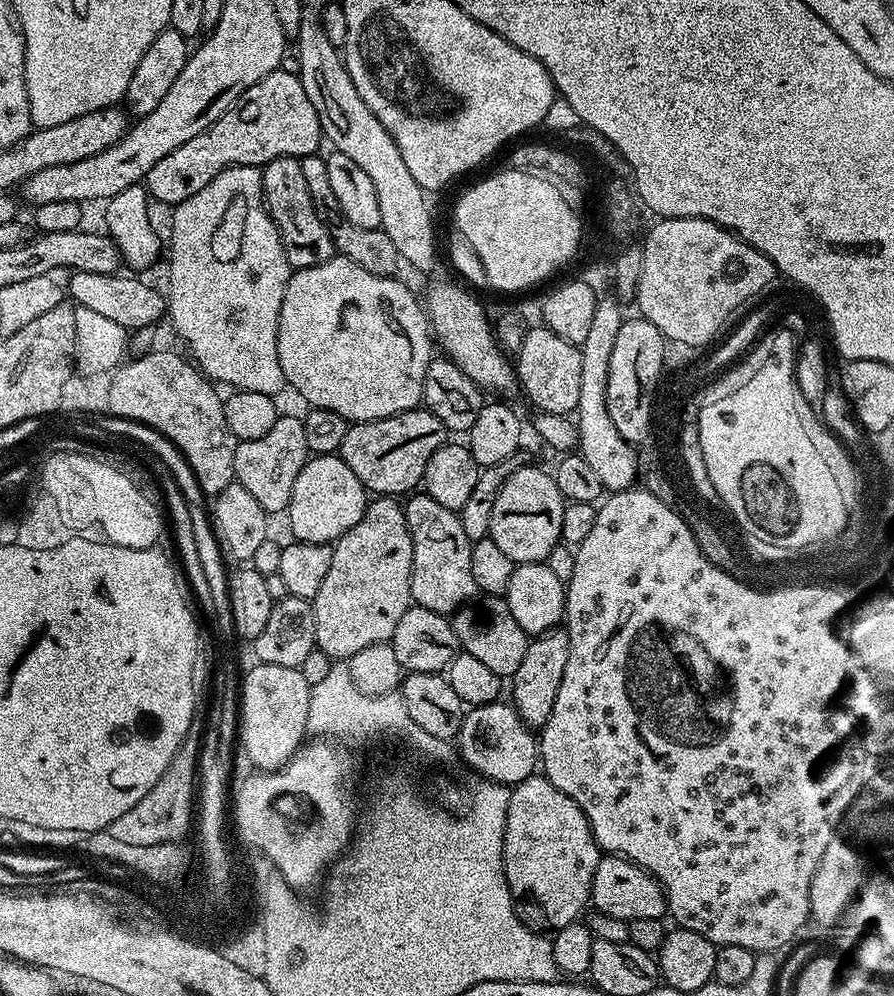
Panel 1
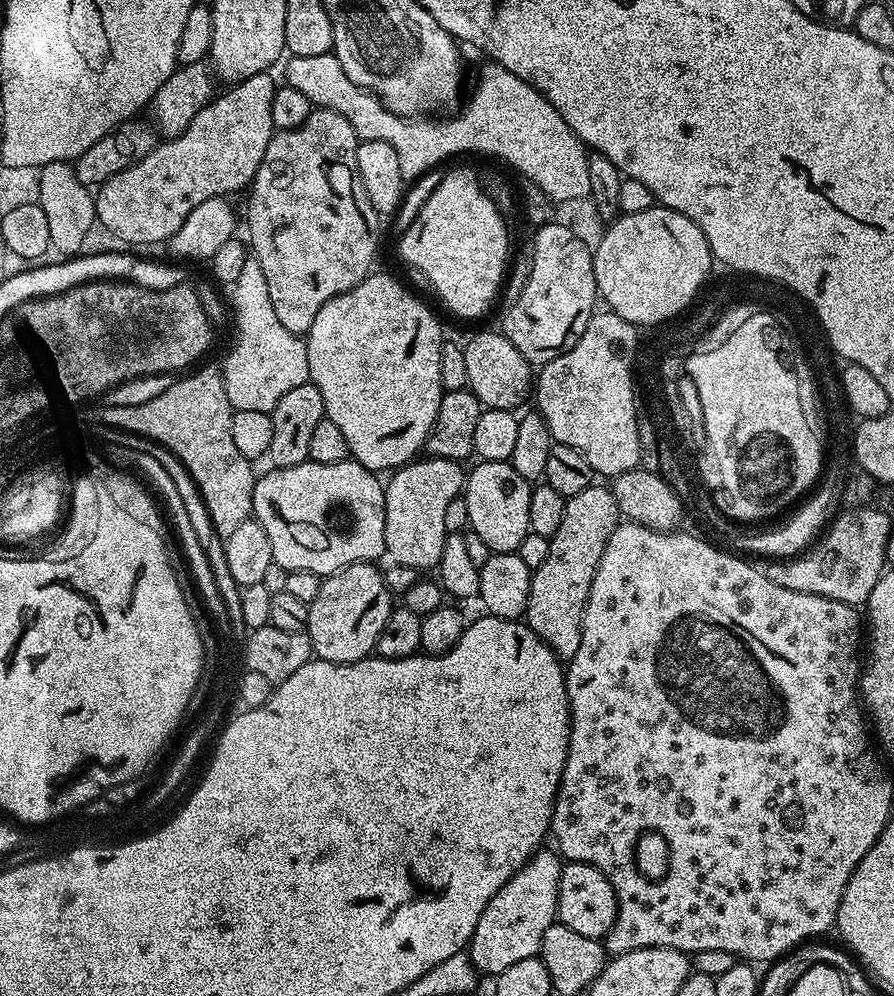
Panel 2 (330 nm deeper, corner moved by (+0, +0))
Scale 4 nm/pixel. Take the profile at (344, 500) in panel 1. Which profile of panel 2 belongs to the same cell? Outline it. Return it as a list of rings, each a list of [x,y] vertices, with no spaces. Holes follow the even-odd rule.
[[[349,458],[337,464],[314,464],[305,462],[289,468],[272,468],[265,476],[261,475],[254,486],[254,498],[252,499],[252,516],[266,530],[266,538],[270,538],[270,550],[272,551],[272,563],[282,566],[287,572],[294,570],[310,570],[320,577],[331,576],[333,572],[340,572],[351,564],[366,564],[379,561],[379,556],[385,555],[384,531],[386,530],[386,510],[384,509],[384,484],[377,473],[363,468],[355,460]]]

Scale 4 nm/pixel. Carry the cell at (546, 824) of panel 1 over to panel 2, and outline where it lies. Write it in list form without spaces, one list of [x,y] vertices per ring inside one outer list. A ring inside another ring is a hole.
[[[541,850],[535,852],[524,865],[517,870],[490,898],[486,910],[482,910],[482,918],[478,918],[478,926],[472,935],[472,942],[466,949],[466,955],[476,967],[477,973],[484,972],[489,978],[510,970],[514,962],[522,962],[522,958],[530,958],[539,953],[542,946],[542,934],[557,923],[556,907],[558,906],[558,882],[562,860],[555,851]]]

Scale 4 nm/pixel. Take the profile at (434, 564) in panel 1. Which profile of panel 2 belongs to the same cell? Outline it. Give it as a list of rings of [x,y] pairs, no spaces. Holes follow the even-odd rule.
[[[437,456],[417,458],[411,464],[397,468],[384,484],[386,530],[384,551],[393,564],[410,566],[417,570],[435,569],[442,558],[442,546],[448,537],[446,510],[464,491],[465,465],[459,460]]]

